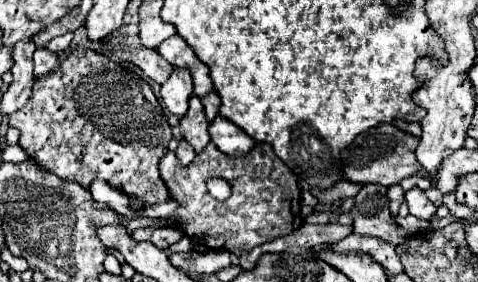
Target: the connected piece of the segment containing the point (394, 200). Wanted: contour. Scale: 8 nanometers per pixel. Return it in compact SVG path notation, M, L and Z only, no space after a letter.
M393 184L393 186L389 186L387 196L389 196L389 208L391 208L393 216L395 216L399 212L399 206L405 202L405 190L399 184Z

